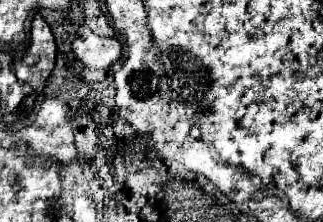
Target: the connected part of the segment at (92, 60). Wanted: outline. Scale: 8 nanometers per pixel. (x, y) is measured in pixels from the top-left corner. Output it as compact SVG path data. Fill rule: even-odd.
M88 28L76 36L72 50L88 68L110 68L122 56L122 46L116 38L96 36Z

